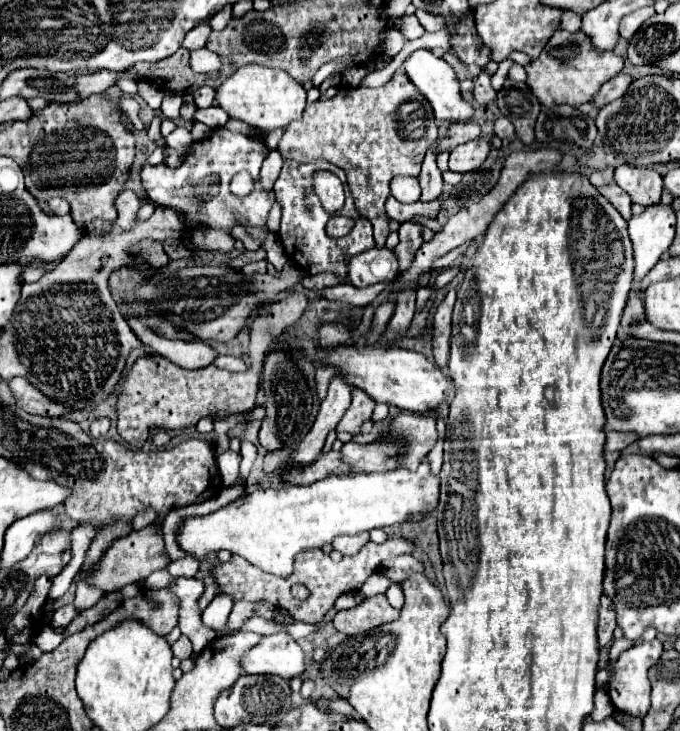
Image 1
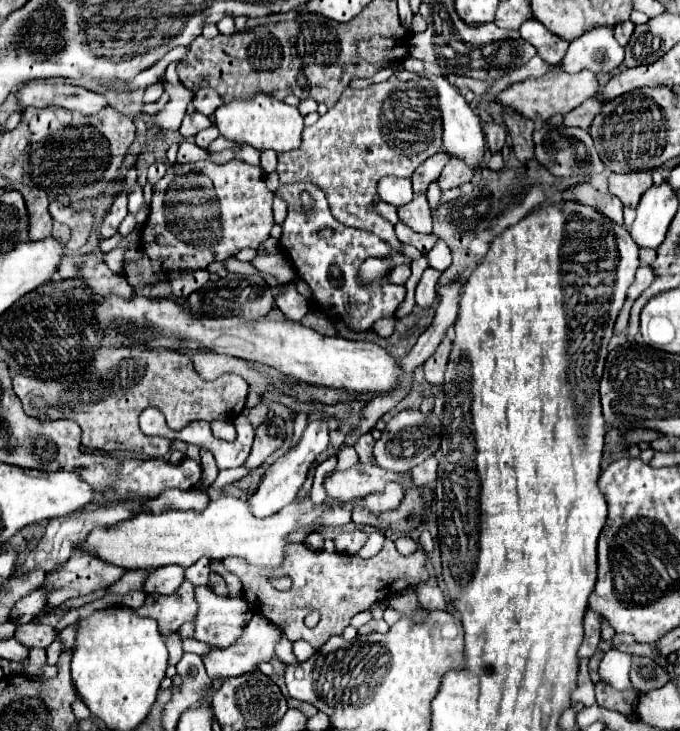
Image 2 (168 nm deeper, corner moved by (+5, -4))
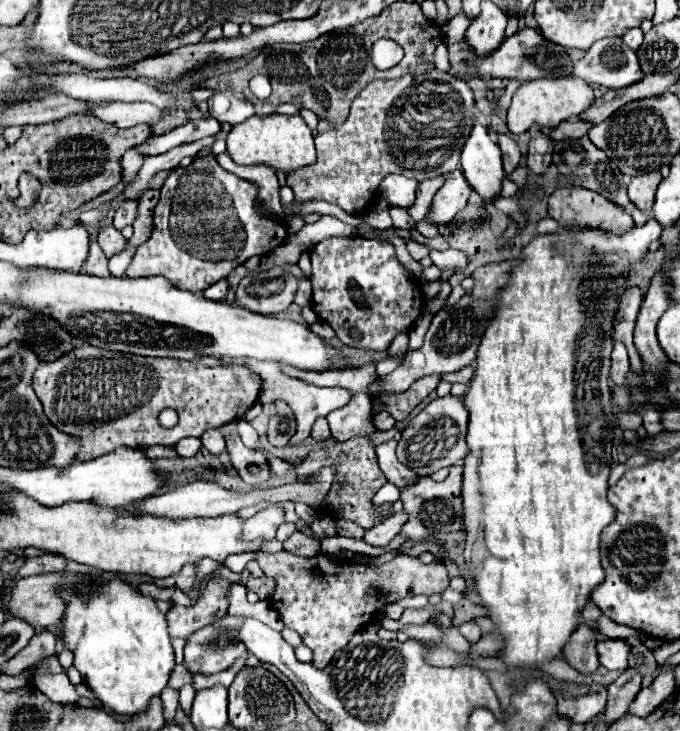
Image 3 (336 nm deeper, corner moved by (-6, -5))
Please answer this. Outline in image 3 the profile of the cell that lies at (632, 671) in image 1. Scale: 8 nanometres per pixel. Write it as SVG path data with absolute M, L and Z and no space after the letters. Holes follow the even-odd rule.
M604 639L598 641L598 659L600 665L604 665L610 671L626 671L628 669L628 653L630 653L630 645L622 639Z

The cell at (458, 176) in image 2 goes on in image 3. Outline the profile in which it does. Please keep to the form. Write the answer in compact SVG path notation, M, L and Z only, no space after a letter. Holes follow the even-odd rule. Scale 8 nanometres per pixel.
M460 169L448 173L444 185L434 195L426 221L430 221L436 227L448 225L456 217L456 213L466 207L470 193L472 193L472 187L468 187L464 173Z

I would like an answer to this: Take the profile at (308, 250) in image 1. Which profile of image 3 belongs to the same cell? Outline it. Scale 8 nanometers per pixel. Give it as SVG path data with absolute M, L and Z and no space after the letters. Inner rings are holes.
M328 237L312 249L310 259L312 259L310 283L314 287L312 309L322 321L326 321L336 331L336 337L348 347L386 351L392 339L398 333L408 333L412 323L422 313L424 307L422 287L418 283L412 283L410 273L398 263L394 247L388 243L364 237ZM350 329L362 331L362 339L352 339L348 335Z

